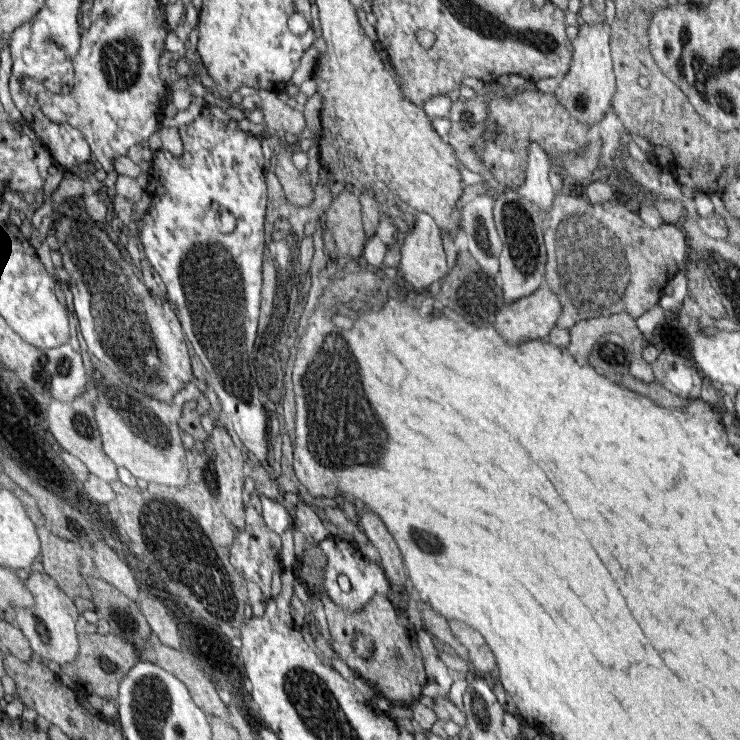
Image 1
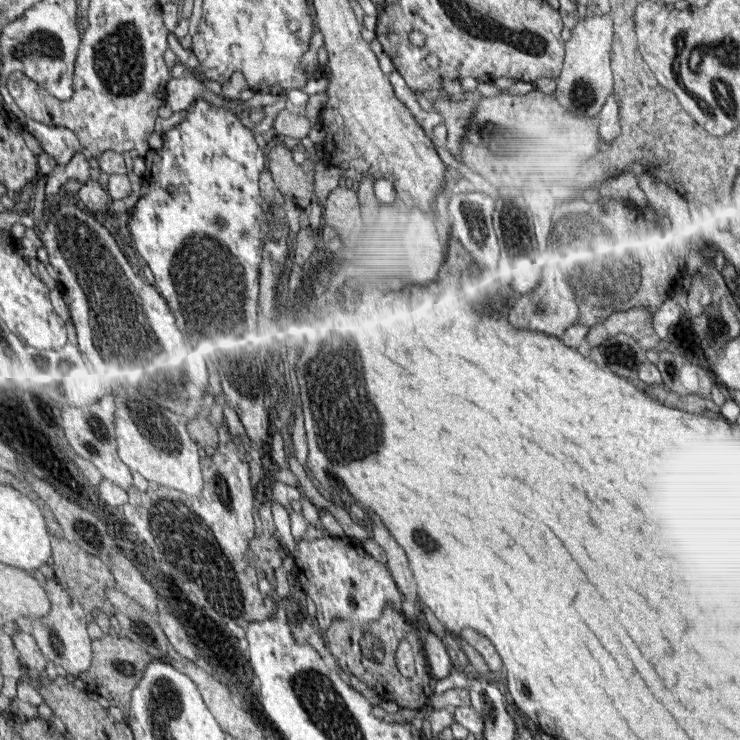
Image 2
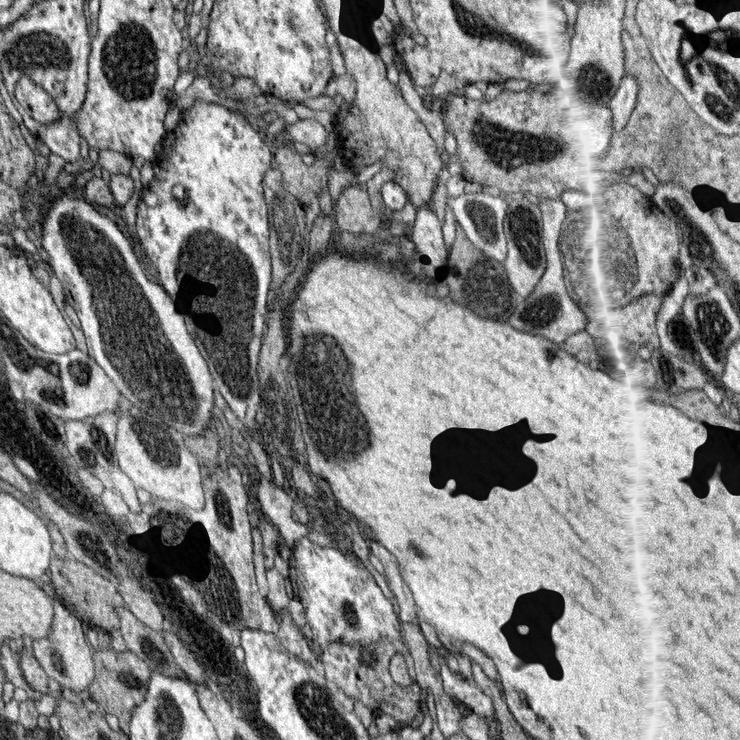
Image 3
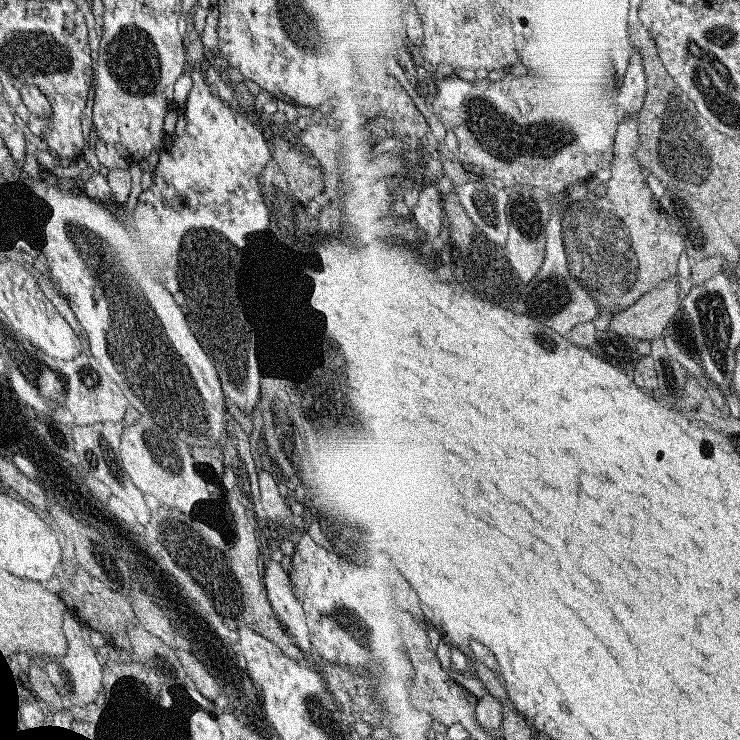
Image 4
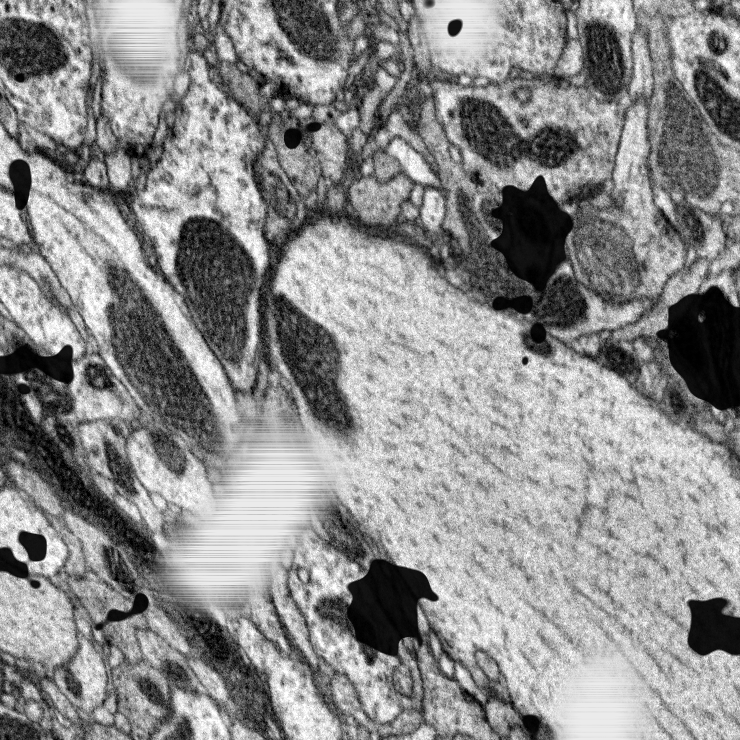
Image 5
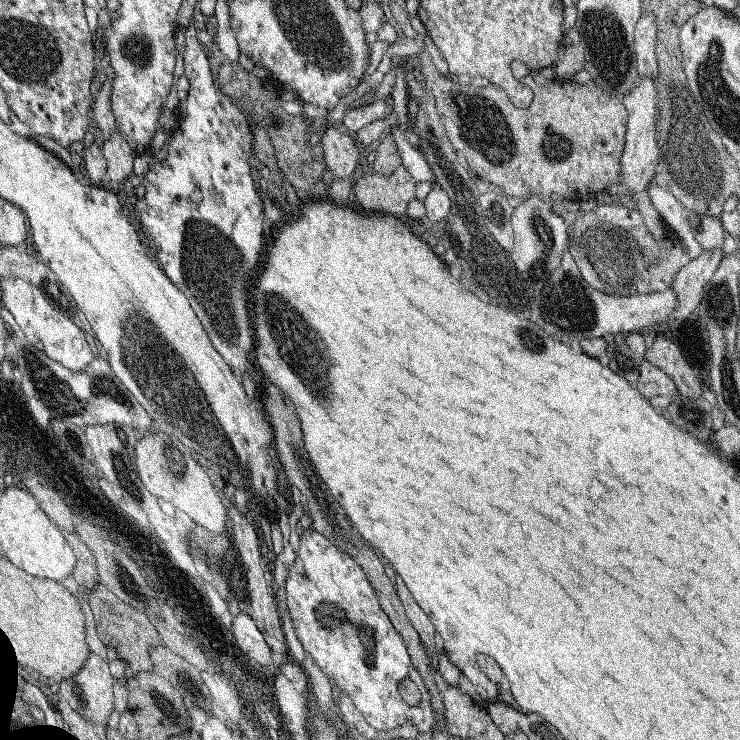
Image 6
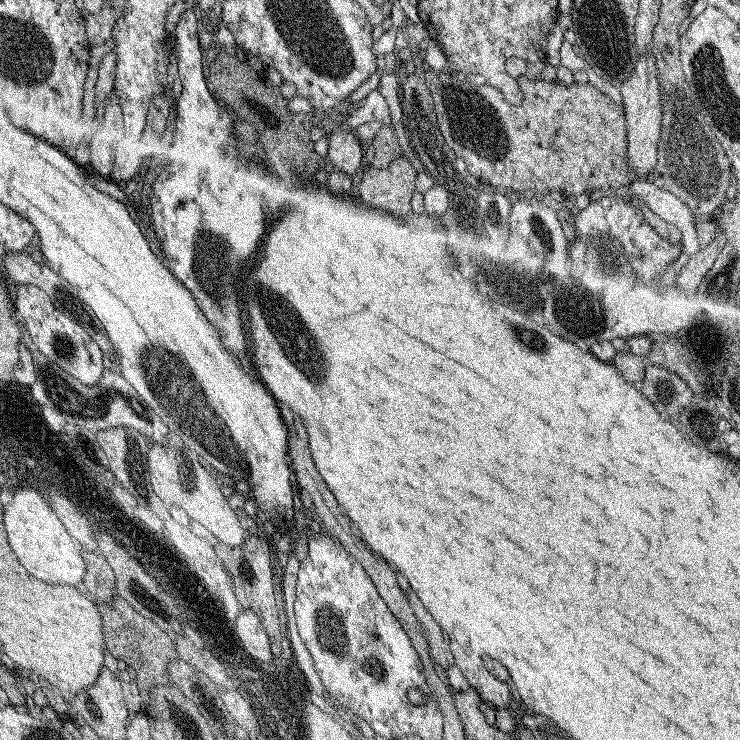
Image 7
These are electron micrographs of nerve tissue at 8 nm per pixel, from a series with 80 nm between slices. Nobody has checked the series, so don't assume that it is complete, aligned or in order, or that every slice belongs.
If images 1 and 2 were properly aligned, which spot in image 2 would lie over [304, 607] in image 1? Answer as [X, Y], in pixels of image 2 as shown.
[310, 606]

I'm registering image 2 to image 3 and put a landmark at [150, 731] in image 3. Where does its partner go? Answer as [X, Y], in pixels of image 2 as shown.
[155, 725]

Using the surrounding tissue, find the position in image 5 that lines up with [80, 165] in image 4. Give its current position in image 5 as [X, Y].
[79, 158]

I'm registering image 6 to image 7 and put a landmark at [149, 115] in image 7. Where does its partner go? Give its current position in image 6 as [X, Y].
[155, 116]

